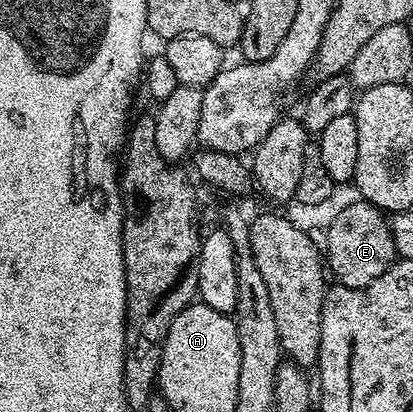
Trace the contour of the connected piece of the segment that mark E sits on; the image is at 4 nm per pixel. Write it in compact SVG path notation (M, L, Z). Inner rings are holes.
M355 198L352 204L345 205L332 218L331 225L327 228L325 264L338 283L350 288L365 289L369 282L381 278L381 274L385 274L385 270L389 270L396 260L391 225L383 209L376 208L362 198Z

